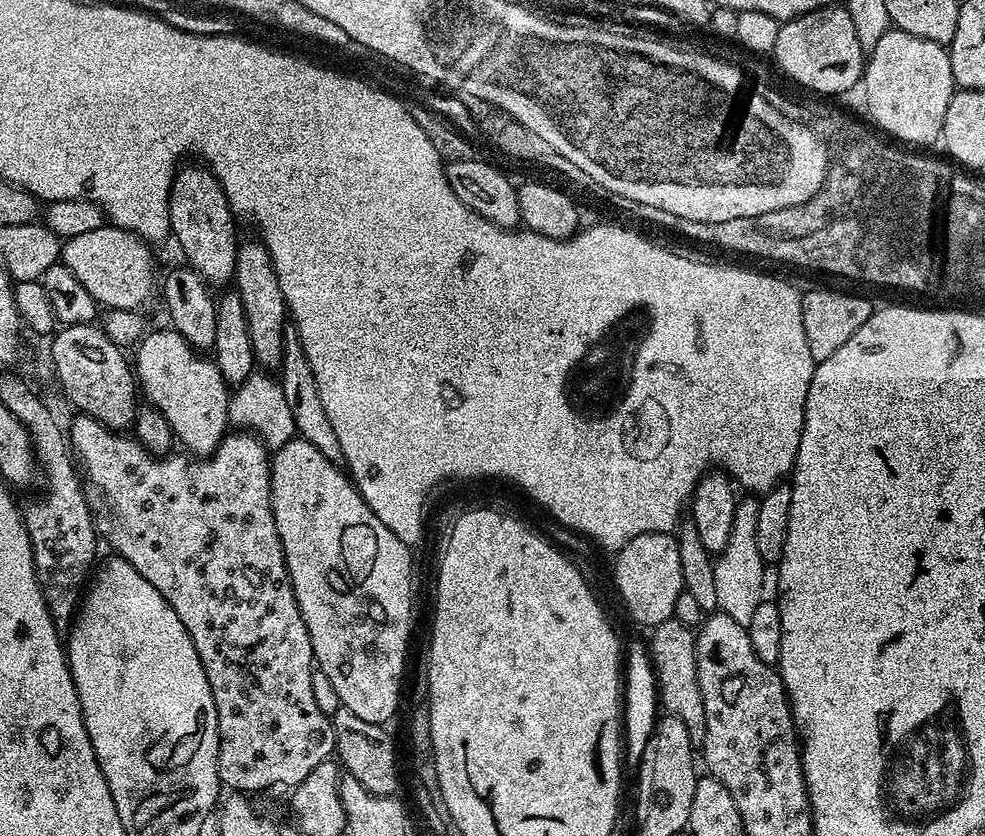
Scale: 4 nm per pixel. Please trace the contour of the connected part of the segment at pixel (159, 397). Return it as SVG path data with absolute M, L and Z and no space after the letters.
M165 326L154 332L149 331L137 345L134 356L134 372L137 381L144 392L149 396L149 403L157 408L167 424L172 429L173 435L187 447L189 453L199 457L213 454L218 445L227 435L229 429L229 404L231 400L230 386L225 382L224 375L213 359L202 357L197 349L188 344L183 335L176 329Z

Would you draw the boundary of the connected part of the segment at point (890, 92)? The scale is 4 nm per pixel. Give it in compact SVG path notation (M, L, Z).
M889 27L888 32L882 34L882 38L878 38L878 42L867 53L862 77L863 88L868 112L872 115L873 122L881 128L881 133L889 132L908 144L932 144L935 140L937 143L941 139L940 131L946 118L946 106L950 106L954 91L948 48L914 34L906 34L898 27Z

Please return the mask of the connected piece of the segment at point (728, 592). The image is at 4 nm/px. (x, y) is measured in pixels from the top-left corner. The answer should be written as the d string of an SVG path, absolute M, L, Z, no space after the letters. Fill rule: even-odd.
M752 496L745 497L735 508L734 526L730 540L723 550L717 553L714 563L714 585L719 611L726 613L734 621L745 626L764 600L764 571L766 565L758 552L757 526L759 501Z

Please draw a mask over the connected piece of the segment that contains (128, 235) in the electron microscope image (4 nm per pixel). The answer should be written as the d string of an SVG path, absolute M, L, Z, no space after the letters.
M105 226L98 230L89 230L87 234L78 234L78 238L70 238L63 241L62 244L62 263L70 266L70 270L74 270L74 278L78 278L82 282L82 286L86 286L86 290L90 290L90 294L95 298L97 305L103 306L105 309L115 310L117 312L134 312L143 309L143 304L151 298L152 295L157 295L158 292L158 276L156 280L156 260L152 257L153 245L147 240L143 240L141 236L135 236L130 230L125 228L117 228L115 226Z

